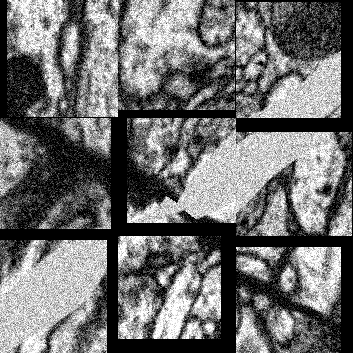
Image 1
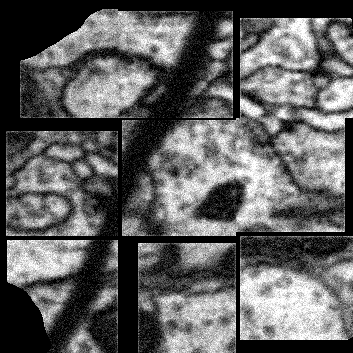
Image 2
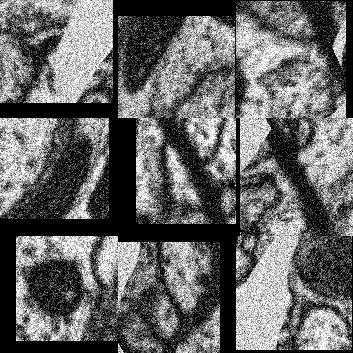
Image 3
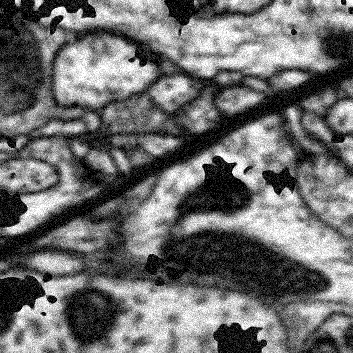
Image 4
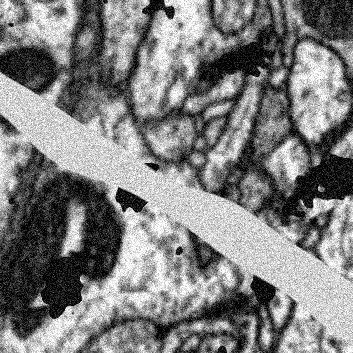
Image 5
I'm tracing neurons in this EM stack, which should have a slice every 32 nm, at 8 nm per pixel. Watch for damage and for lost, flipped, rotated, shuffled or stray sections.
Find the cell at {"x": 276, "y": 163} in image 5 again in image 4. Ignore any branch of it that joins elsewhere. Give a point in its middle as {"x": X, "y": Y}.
{"x": 170, "y": 91}

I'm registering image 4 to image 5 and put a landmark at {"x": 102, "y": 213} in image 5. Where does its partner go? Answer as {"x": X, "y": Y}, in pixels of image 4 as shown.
{"x": 192, "y": 201}

